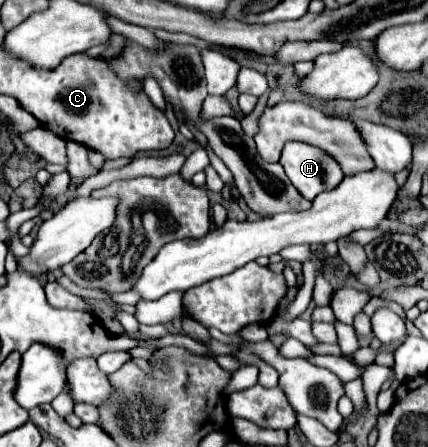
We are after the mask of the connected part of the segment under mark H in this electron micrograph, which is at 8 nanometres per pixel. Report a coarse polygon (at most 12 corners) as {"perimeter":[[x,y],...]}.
{"perimeter":[[287,142],[279,164],[307,200],[345,176],[333,156]]}

